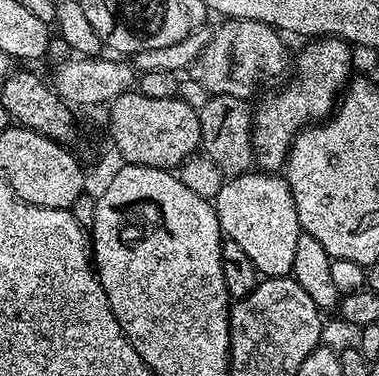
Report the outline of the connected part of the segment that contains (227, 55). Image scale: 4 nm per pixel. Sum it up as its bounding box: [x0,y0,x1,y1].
[187,18,291,101]

